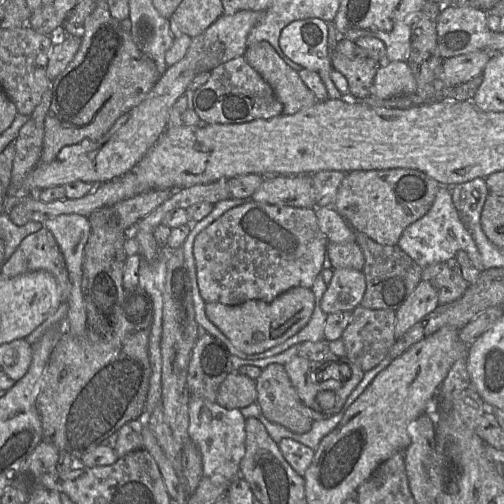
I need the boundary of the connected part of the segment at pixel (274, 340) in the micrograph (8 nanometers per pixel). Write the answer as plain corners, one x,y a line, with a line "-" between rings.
294,287
274,300
247,300
238,305
218,302
205,304
208,319
231,341
236,349
246,354
264,352
277,346
304,328
315,308
315,296
311,289

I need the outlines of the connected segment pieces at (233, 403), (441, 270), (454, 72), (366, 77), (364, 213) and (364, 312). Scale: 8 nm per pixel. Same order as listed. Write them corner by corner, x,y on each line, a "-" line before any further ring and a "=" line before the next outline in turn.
238,371
227,375
216,396
216,402
226,409
242,409
256,401
256,381
=
447,262
426,266
422,270
421,279
428,281
436,289
439,304
457,300
470,285
=
476,51
443,59
441,80
446,88
465,83
481,75
492,54
=
334,49
331,65
347,79
350,94
356,99
361,99
370,95
374,77
381,63
371,57
350,60
=
410,168
355,170
345,174
333,207
355,230
382,245
396,245
405,230
431,208
441,184
=
361,305
357,306
352,311
351,321
340,338
345,345
345,357
364,372
376,367
388,355
396,341
395,323
396,312
394,310
369,309

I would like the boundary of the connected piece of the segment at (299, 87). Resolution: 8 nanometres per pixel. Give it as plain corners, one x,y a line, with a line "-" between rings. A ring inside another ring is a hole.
267,41
248,46
244,58
272,87
283,105
285,115
293,115
317,103
315,94
305,85
299,73
291,68

